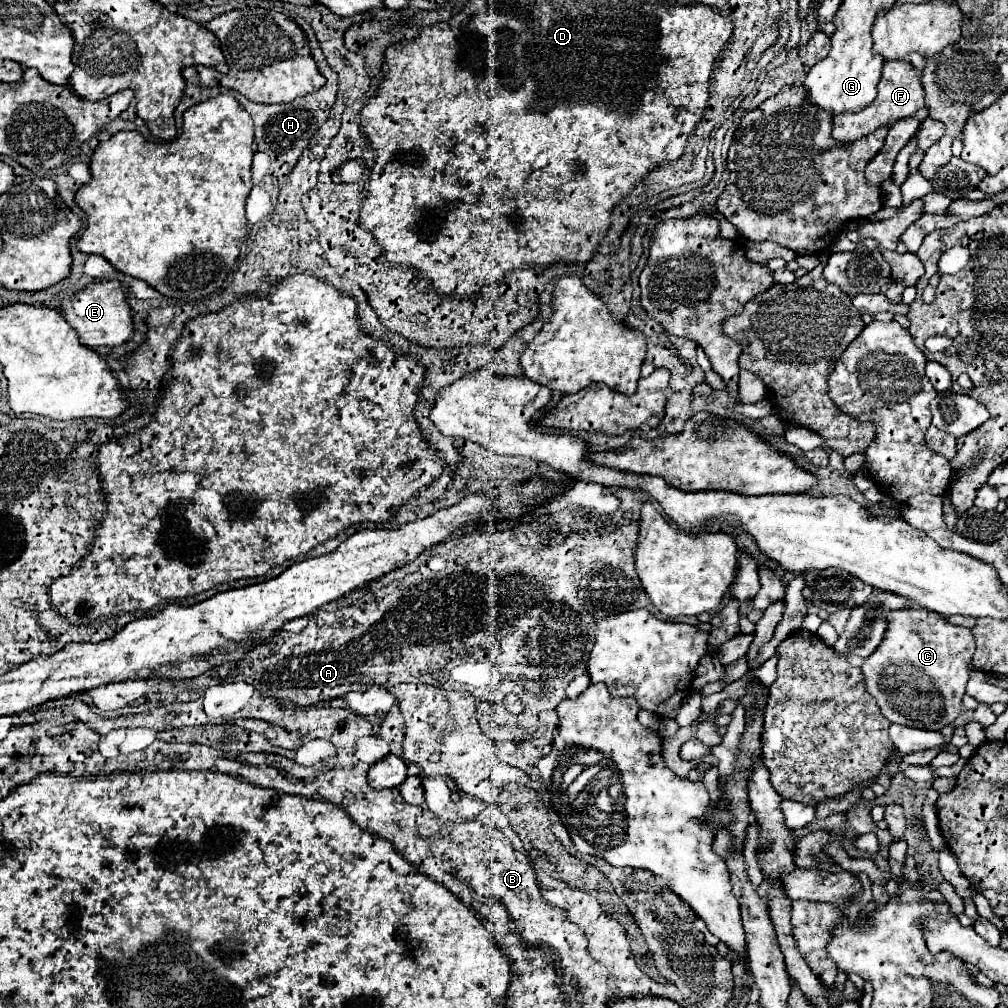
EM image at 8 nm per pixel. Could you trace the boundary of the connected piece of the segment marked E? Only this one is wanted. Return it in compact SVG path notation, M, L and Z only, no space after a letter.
M96 281L86 285L76 295L62 301L62 313L76 329L80 343L86 347L116 347L134 337L132 309L126 301L126 291L120 281Z

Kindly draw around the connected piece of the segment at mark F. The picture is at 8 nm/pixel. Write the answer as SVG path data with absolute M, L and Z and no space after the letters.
M886 61L882 69L882 79L878 83L878 97L874 99L874 103L862 109L860 113L836 115L832 137L840 143L852 143L852 141L858 141L860 137L874 133L880 127L890 127L900 119L914 117L920 113L920 109L924 109L924 93L922 93L920 75L916 73L916 69L908 61Z

